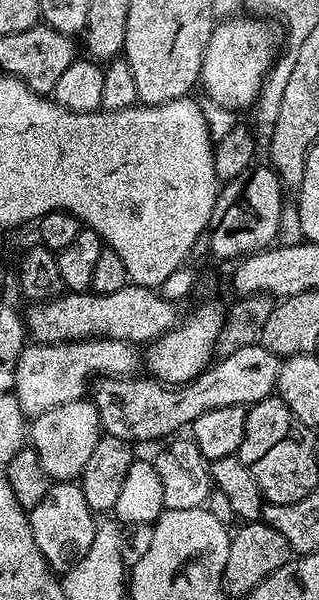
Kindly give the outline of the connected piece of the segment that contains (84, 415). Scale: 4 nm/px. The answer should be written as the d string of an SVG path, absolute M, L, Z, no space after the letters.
M90 399L52 407L52 411L44 411L44 415L33 418L28 429L29 444L36 451L36 455L40 455L40 464L44 466L44 471L54 483L77 482L101 436L103 431L100 415Z

